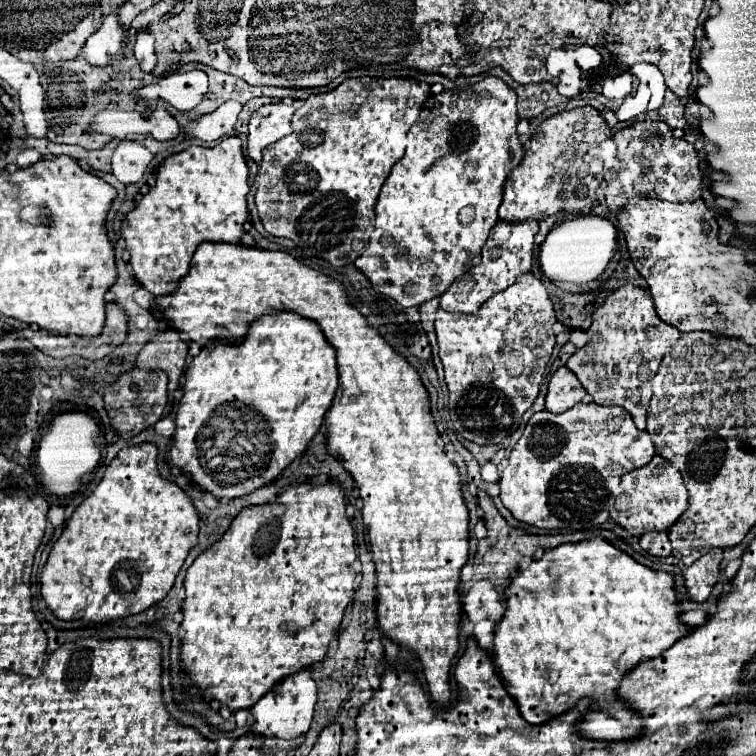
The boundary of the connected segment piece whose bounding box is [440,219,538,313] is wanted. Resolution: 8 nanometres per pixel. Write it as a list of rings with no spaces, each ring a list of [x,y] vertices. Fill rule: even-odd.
[[[500,219],[492,227],[490,237],[488,237],[488,241],[486,241],[486,245],[482,249],[482,261],[476,267],[472,267],[462,279],[456,279],[448,287],[448,291],[440,297],[440,305],[444,309],[456,311],[456,313],[478,311],[480,303],[484,303],[496,291],[502,291],[504,287],[512,285],[522,273],[530,271],[536,233],[538,233],[538,221],[534,221],[534,219],[516,221],[516,223]]]

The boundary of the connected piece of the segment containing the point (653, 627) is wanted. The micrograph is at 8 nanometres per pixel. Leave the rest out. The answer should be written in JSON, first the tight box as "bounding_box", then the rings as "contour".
{"bounding_box":[492,537,690,741],"contour":[[[592,537],[546,549],[542,559],[534,559],[528,569],[520,569],[510,579],[504,603],[506,611],[494,629],[492,659],[500,677],[514,691],[510,695],[516,699],[520,715],[528,723],[538,725],[566,713],[586,697],[594,701],[594,707],[580,725],[584,737],[604,741],[634,739],[640,733],[640,719],[624,703],[616,701],[616,687],[622,675],[640,661],[662,655],[690,631],[674,607],[676,591],[672,575],[638,563],[604,537]]]}

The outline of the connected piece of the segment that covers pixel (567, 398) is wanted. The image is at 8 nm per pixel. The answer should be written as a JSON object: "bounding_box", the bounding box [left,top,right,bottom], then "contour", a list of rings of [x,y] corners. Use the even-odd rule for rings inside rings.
{"bounding_box":[546,367,586,413],"contour":[[[560,367],[548,383],[546,409],[552,413],[562,413],[562,411],[574,407],[576,403],[580,403],[584,395],[586,395],[586,391],[584,391],[584,387],[580,387],[580,381],[576,379],[576,375],[572,375],[572,371],[568,371],[568,367]]]}

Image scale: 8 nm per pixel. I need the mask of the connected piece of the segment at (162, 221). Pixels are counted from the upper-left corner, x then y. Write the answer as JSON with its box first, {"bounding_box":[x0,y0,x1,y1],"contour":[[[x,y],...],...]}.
{"bounding_box":[122,137,248,295],"contour":[[[224,137],[216,147],[198,147],[192,145],[180,153],[170,155],[162,161],[156,173],[156,185],[150,187],[136,207],[126,213],[122,219],[122,239],[126,241],[126,251],[130,253],[130,265],[138,283],[142,283],[152,295],[166,295],[176,289],[178,279],[188,273],[192,251],[200,245],[200,241],[224,241],[238,243],[244,229],[244,221],[248,217],[246,209],[246,193],[248,193],[248,167],[242,155],[240,137]]]}

